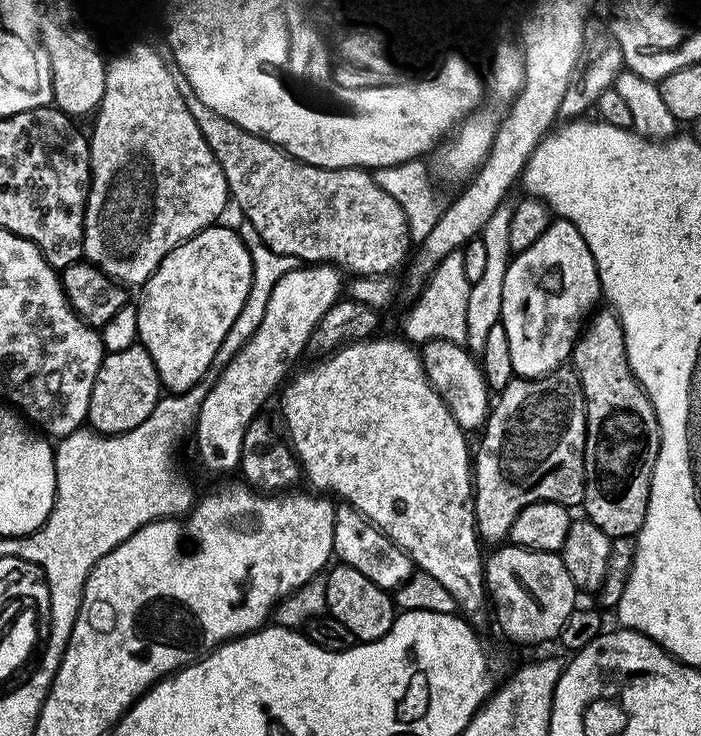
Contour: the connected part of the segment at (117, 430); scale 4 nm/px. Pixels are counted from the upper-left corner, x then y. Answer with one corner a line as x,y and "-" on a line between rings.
137,342
126,350
107,353
98,366
94,390
90,390
87,427
101,436
121,436
134,430
134,426
142,426
142,422
154,414
154,406
161,395
162,385
154,358
150,358
143,344

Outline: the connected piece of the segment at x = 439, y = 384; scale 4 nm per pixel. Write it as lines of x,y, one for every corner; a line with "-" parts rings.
430,340
423,345
422,359
432,389
442,398
442,402
446,402
454,422
458,422
458,426
466,434
479,433
488,421
490,389
477,357
464,344
452,344
449,340

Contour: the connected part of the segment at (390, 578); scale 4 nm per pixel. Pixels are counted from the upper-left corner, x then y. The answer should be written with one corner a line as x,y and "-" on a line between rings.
344,502
336,509
334,522
334,542
332,550
339,563
358,570
358,574
366,574
374,586
385,590
395,590
411,578
414,565
411,558
397,544
392,543
389,536
376,531
351,504

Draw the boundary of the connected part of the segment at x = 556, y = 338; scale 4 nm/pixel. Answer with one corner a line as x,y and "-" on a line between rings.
553,219
542,238
513,255
506,282
502,282
499,324
510,338
513,373
525,380
555,373
559,364
571,357
572,347
601,300
600,279
590,246
569,220

